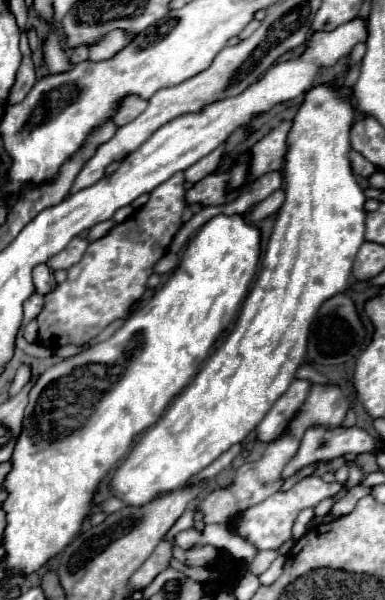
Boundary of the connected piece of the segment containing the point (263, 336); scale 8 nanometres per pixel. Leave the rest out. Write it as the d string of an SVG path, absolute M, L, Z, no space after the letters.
M318 85L308 91L288 135L284 165L286 201L274 223L262 261L262 271L242 305L234 331L228 335L224 345L204 363L194 381L172 401L164 417L142 433L124 463L114 471L108 487L114 497L124 501L124 505L142 507L162 493L180 489L190 477L208 467L234 443L242 443L270 411L270 405L274 405L274 401L294 381L296 369L302 365L306 355L312 319L324 301L348 289L352 261L364 243L366 195L356 183L348 161L352 117L354 109L350 105L350 91L332 89L330 85Z

